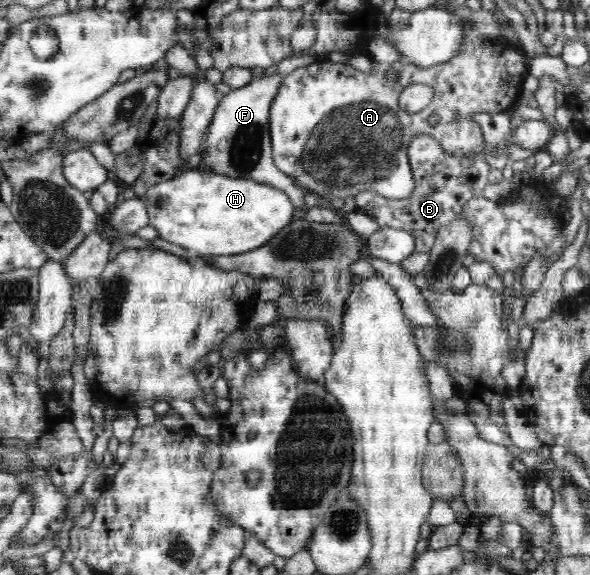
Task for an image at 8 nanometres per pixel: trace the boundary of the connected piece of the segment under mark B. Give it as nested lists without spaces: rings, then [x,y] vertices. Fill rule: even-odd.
[[[421,134],[411,139],[407,157],[414,177],[414,190],[409,197],[390,199],[381,195],[357,195],[356,211],[370,215],[379,227],[405,230],[415,238],[414,246],[419,253],[428,252],[439,230],[451,223],[471,198],[481,196],[488,184],[490,166],[483,157],[465,158],[443,151],[435,138]]]

